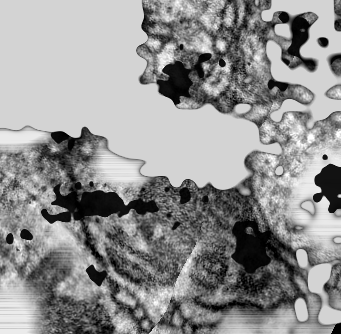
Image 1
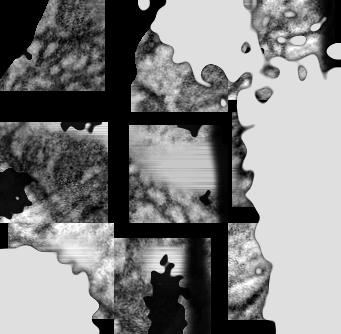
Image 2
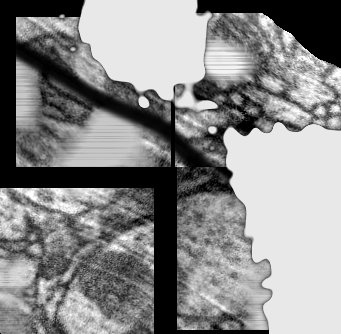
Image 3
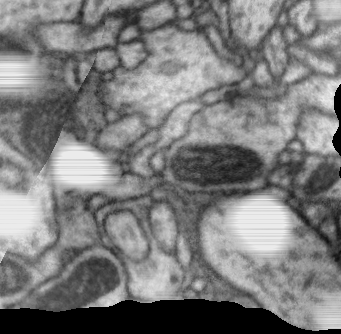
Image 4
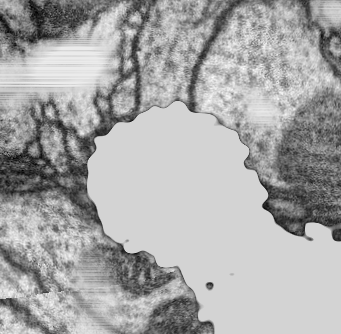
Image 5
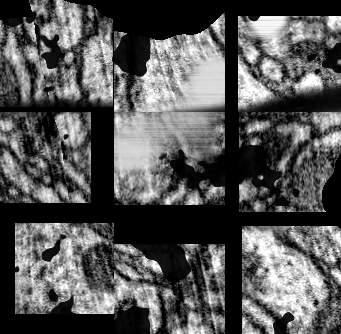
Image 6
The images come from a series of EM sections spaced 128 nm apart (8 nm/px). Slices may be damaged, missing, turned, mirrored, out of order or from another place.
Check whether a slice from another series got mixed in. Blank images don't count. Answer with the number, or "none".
4

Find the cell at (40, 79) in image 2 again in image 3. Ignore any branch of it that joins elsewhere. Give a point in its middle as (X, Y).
(60, 244)

